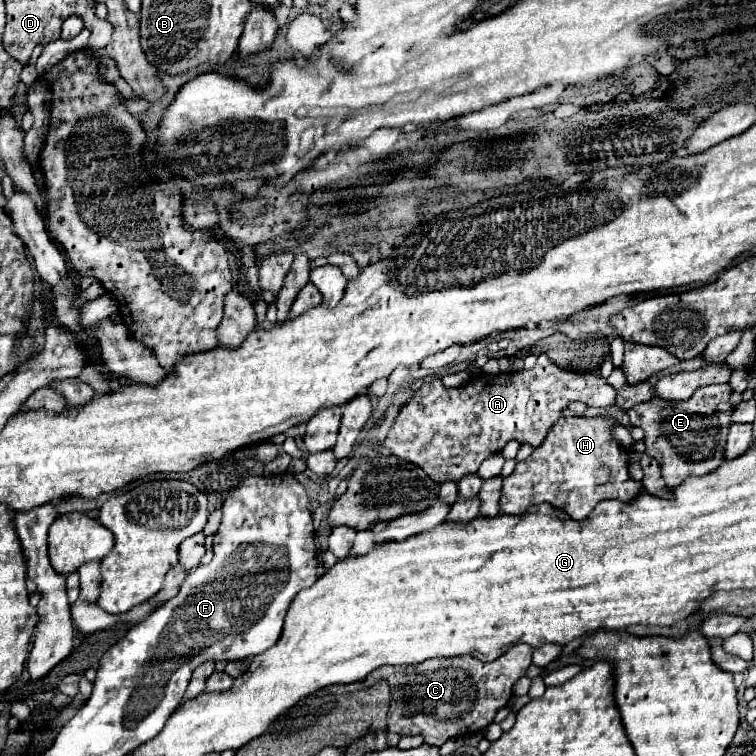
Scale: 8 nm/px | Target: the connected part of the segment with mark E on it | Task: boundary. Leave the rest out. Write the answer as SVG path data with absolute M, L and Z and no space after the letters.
M716 384L696 390L686 402L652 398L650 402L636 404L626 412L630 424L644 430L646 454L658 462L666 486L678 486L686 476L710 474L726 460L724 446L734 410L730 404L732 392L730 384Z

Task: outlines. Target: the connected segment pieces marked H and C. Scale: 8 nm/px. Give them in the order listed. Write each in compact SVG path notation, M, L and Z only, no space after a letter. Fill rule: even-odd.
M566 416L560 418L548 432L546 440L534 448L534 452L516 464L514 472L504 478L504 490L500 498L500 514L522 514L532 504L552 504L574 520L584 520L592 508L602 500L634 498L642 484L634 482L628 474L628 452L612 436L610 428L616 424L612 418L584 418ZM600 470L606 470L606 478L600 480Z
M528 644L512 646L494 662L480 662L476 658L434 658L414 666L382 666L366 676L366 682L386 680L392 688L388 730L400 736L422 734L428 746L442 746L446 740L462 734L484 730L492 724L496 712L504 708L512 696L512 686L522 678L532 664L532 650Z

